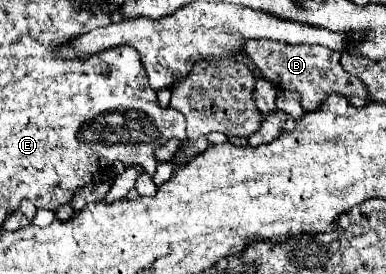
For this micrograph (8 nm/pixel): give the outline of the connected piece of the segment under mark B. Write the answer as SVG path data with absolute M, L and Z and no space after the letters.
M247 41L245 43L245 55L255 63L255 67L261 71L265 79L269 79L277 89L281 91L297 91L301 95L301 105L307 111L319 109L319 103L327 99L327 95L343 95L349 101L359 99L359 101L369 101L365 85L359 81L359 77L347 73L341 63L339 51L331 51L327 47L320 45L285 45L278 41Z

